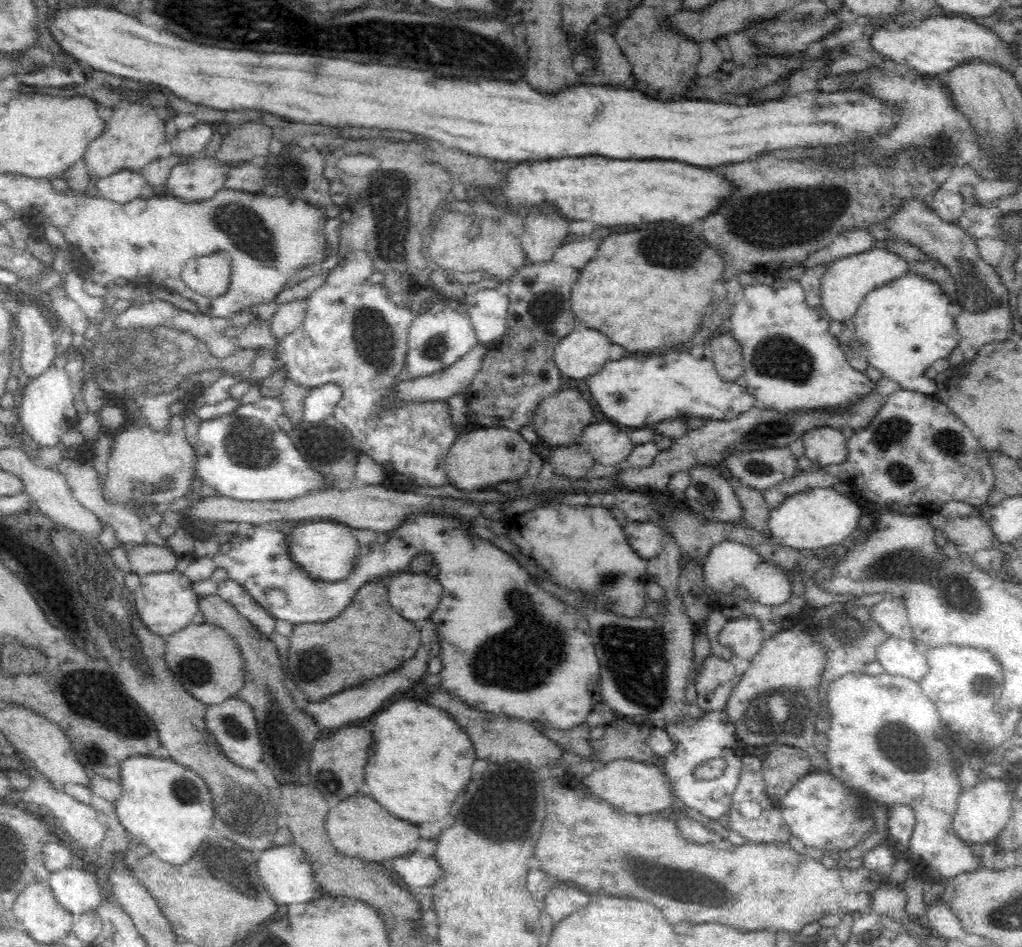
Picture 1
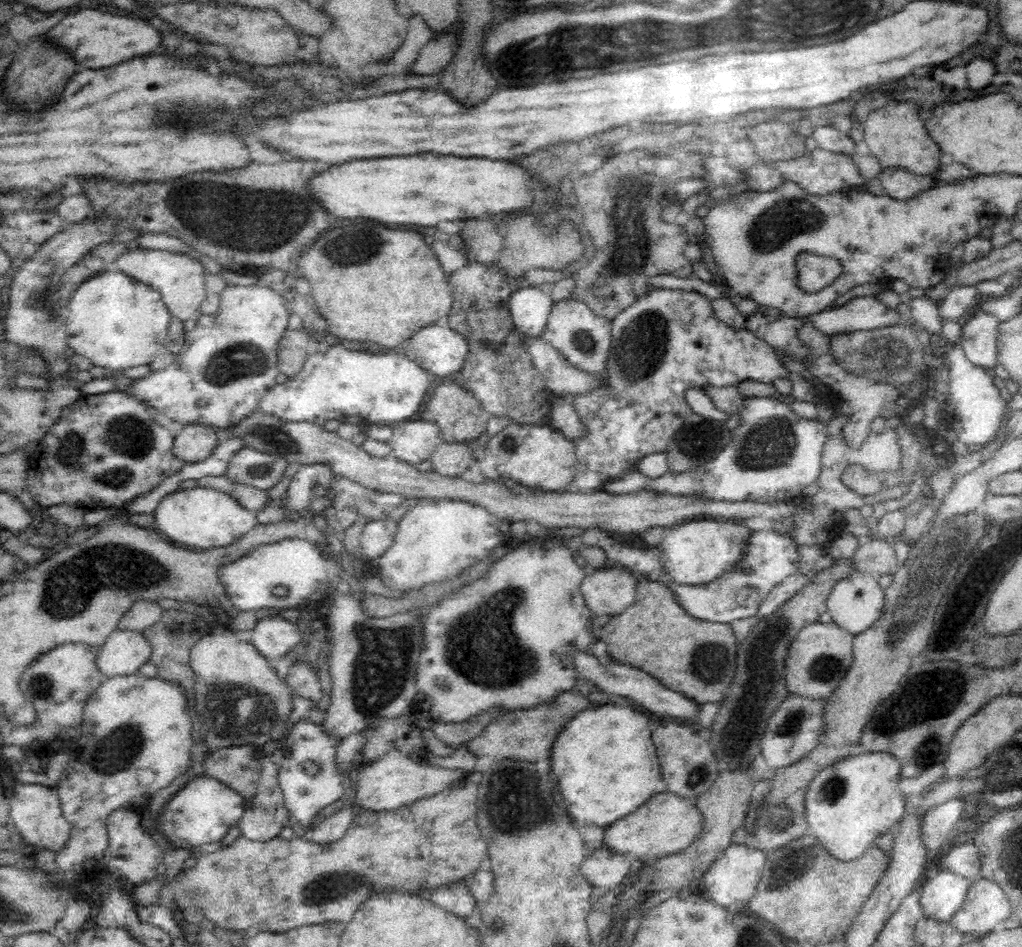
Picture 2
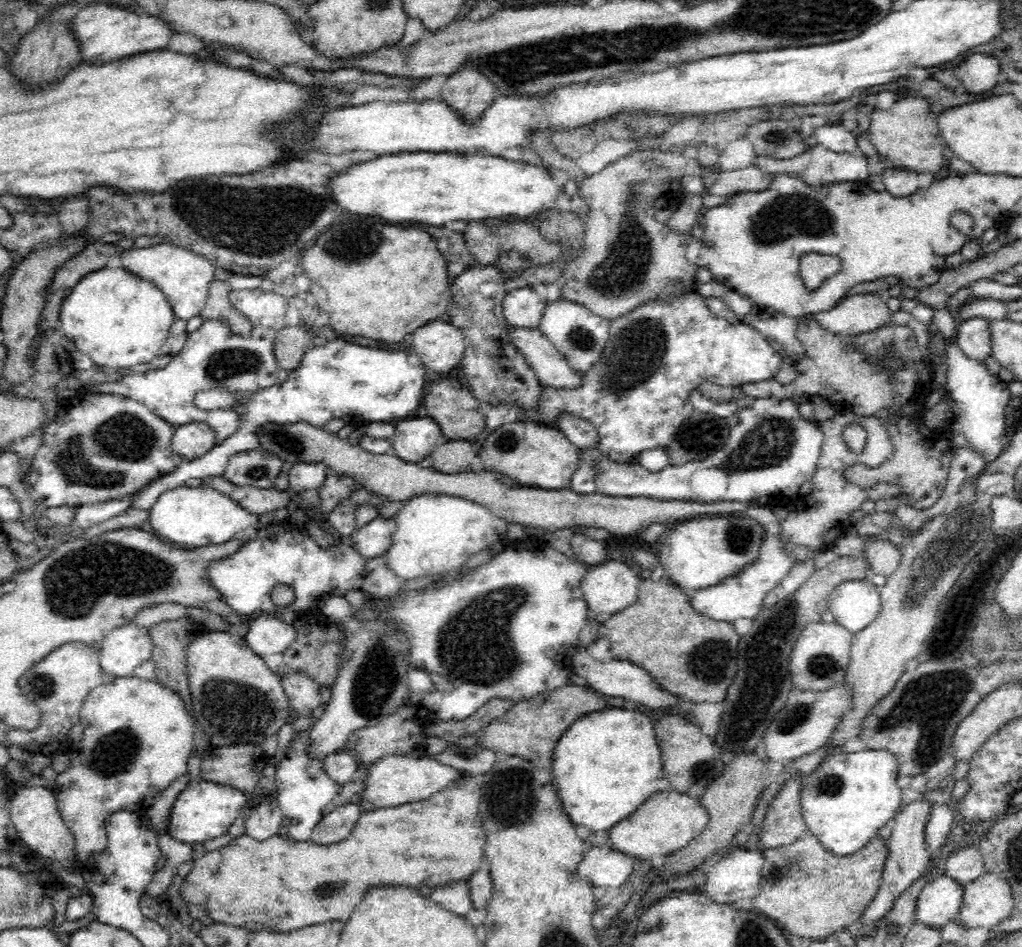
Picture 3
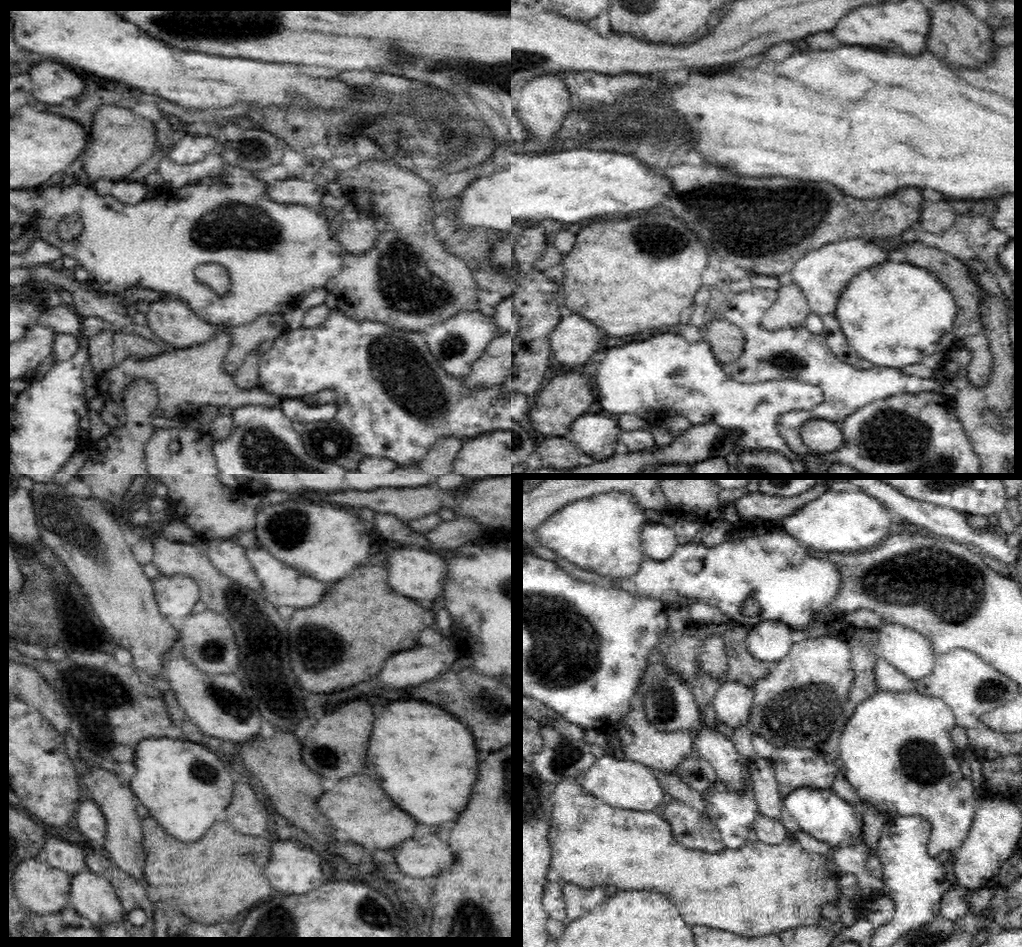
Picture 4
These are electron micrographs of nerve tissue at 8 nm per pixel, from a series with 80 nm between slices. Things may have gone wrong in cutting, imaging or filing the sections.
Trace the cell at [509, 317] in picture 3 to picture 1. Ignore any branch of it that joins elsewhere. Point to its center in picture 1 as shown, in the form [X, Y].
[488, 309]

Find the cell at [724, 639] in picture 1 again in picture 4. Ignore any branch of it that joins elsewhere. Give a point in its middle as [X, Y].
[770, 642]

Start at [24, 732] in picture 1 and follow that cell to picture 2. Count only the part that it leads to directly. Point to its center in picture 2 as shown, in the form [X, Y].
[995, 724]

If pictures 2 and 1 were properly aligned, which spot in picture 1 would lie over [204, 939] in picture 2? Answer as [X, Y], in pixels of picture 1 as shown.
[817, 939]

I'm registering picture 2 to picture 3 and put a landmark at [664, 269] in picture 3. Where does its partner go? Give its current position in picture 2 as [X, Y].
[664, 269]

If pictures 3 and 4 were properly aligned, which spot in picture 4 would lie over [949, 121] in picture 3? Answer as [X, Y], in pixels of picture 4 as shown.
[82, 131]

